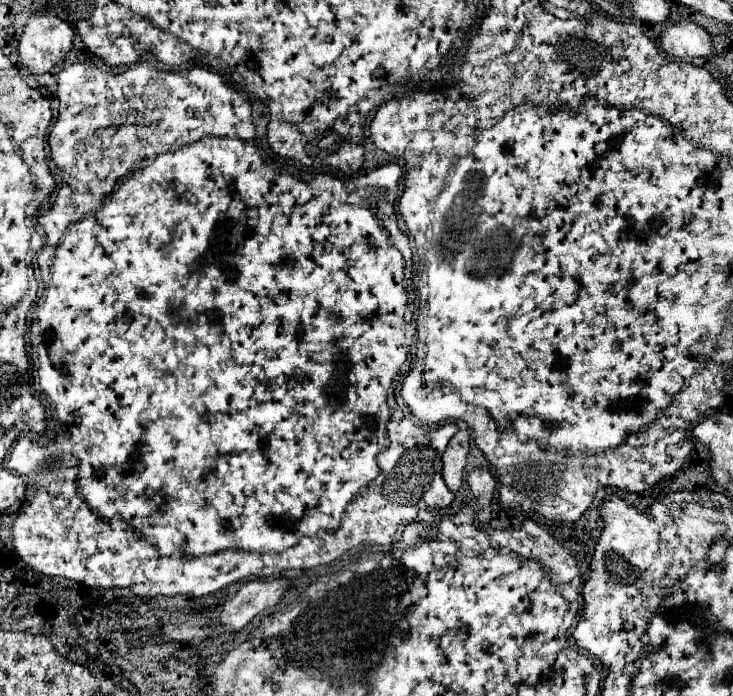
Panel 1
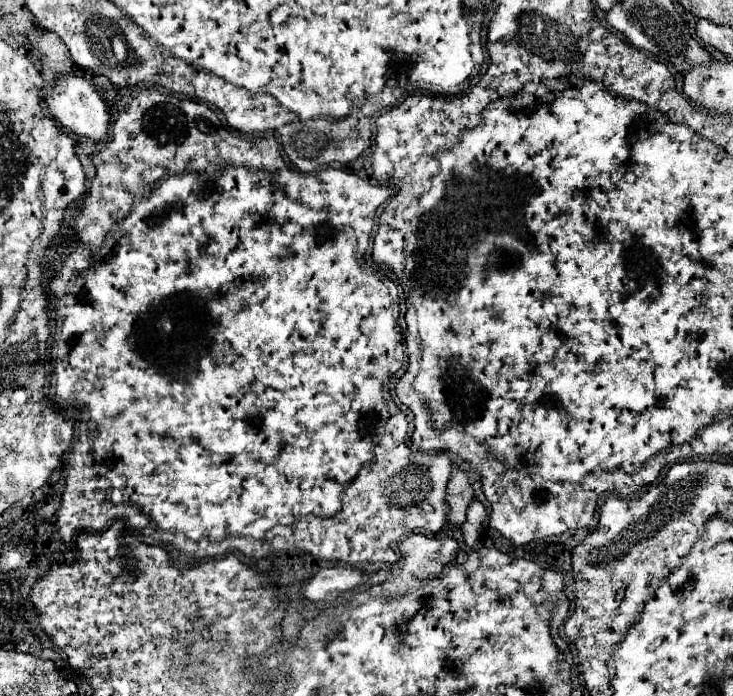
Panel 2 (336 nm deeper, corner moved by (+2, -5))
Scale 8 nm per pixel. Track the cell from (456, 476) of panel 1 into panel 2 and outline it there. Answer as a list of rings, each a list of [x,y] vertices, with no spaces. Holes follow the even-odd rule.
[[[452,465],[448,489],[446,489],[446,501],[450,505],[448,521],[454,525],[462,525],[466,521],[466,511],[474,499],[474,489],[470,485],[468,473],[460,469],[458,465]]]

